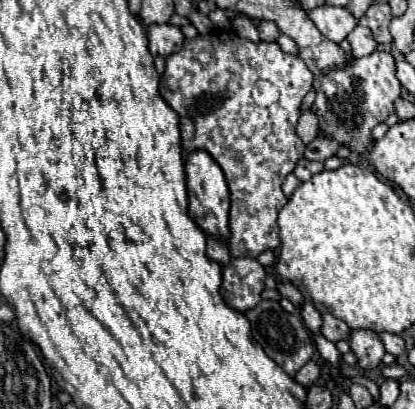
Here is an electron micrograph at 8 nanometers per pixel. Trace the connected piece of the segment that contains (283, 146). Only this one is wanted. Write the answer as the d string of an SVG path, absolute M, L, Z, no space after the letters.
M220 32L220 36L218 34L208 34L208 36L198 36L194 40L186 40L182 50L178 50L178 52L174 52L174 54L170 54L166 58L166 70L162 74L160 94L180 118L180 134L182 134L184 150L186 152L194 152L194 150L210 152L210 156L220 164L220 168L226 174L226 182L228 182L228 188L230 188L230 238L228 238L228 248L230 248L230 254L234 258L258 258L258 254L262 254L264 250L274 250L280 244L276 218L278 218L278 212L288 202L288 198L282 192L282 182L284 182L286 174L290 174L294 170L296 162L304 156L304 148L306 146L296 134L296 122L298 122L298 116L300 116L302 100L310 92L312 82L314 82L314 74L310 78L308 66L298 56L282 52L276 42L258 42L258 44L254 44L250 40L244 40L244 38L236 36L234 32Z

